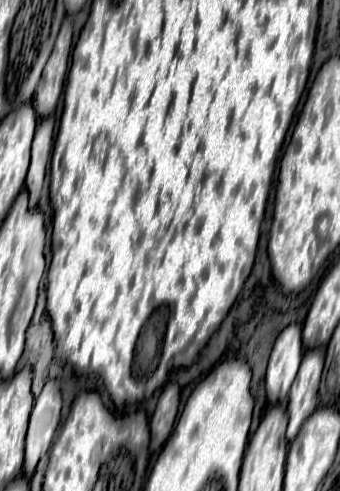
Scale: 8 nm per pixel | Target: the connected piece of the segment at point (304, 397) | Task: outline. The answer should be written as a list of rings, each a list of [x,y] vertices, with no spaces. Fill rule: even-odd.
[[[304,352],[298,370],[298,380],[290,388],[288,400],[288,440],[294,440],[302,422],[318,406],[318,384],[324,366],[324,352]]]

